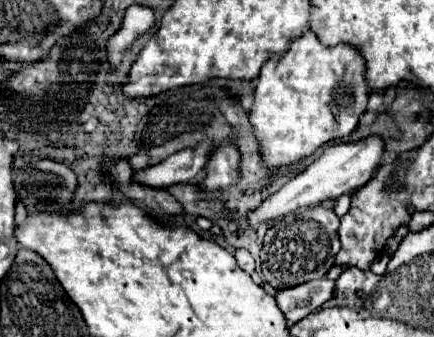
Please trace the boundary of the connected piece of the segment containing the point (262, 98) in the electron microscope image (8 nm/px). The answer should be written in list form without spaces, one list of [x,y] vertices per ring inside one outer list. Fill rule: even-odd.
[[[307,30],[295,38],[281,58],[263,64],[255,86],[255,100],[249,120],[261,142],[261,156],[267,168],[293,164],[311,156],[321,144],[347,136],[367,108],[369,86],[363,54],[349,44],[325,48]]]

